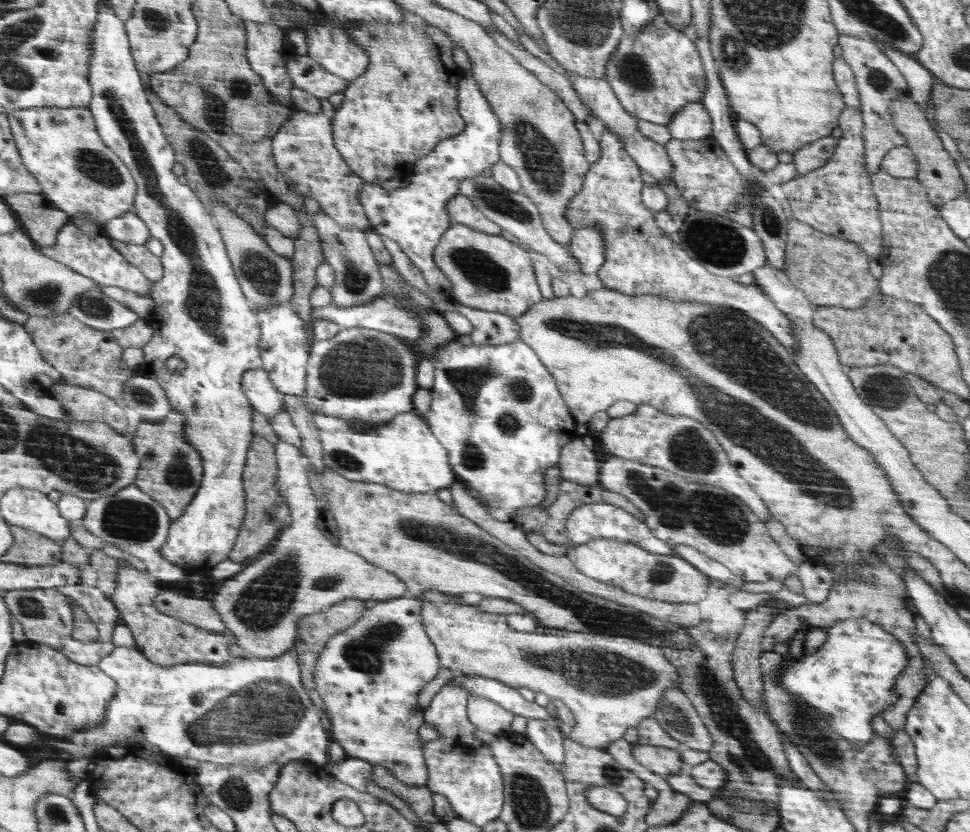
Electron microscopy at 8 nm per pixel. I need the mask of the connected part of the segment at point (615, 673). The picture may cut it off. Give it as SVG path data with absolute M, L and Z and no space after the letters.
M425 590L420 600L422 622L437 647L444 668L456 674L497 679L515 689L524 686L544 692L549 697L559 698L572 711L577 722L568 738L582 743L582 746L598 747L601 750L611 742L621 740L628 728L637 728L645 718L653 716L669 688L679 688L677 668L665 657L664 650L640 638L568 632L562 629L554 634L539 634L536 631L527 633L514 630L506 614L484 612L476 605L461 602L459 594Z

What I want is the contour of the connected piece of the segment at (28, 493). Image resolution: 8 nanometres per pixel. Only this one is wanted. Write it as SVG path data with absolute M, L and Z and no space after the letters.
M10 489L1 498L1 511L10 525L42 533L60 544L73 533L71 520L62 514L59 503L38 489Z

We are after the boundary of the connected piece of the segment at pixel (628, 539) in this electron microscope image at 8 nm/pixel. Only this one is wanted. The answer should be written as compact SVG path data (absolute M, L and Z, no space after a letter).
M607 502L580 505L574 508L565 521L565 533L568 542L573 546L586 544L596 539L614 539L614 541L620 541L620 543L632 543L641 546L652 554L676 555L673 546L654 536L650 528L641 519L630 514L627 510L622 510L622 507Z

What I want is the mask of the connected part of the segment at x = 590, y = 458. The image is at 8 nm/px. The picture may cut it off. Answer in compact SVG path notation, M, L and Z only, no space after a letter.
M581 437L574 438L562 449L561 460L556 465L562 471L562 478L566 481L582 483L583 485L598 485L601 463L596 459L595 452L583 443Z

